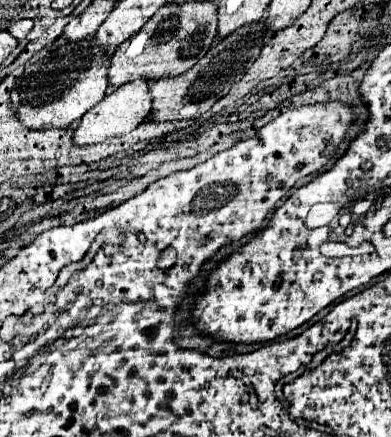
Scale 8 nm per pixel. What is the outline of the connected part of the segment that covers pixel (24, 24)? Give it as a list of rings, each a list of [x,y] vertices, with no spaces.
[[[20,19],[20,21],[16,21],[16,23],[12,23],[10,27],[8,27],[8,31],[18,39],[18,41],[22,41],[26,35],[28,35],[28,31],[32,29],[32,19]]]

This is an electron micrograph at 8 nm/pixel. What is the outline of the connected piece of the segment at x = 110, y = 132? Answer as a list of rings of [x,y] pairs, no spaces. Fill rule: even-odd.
[[[136,79],[130,81],[122,87],[118,87],[114,93],[108,93],[98,105],[94,105],[76,125],[74,135],[72,135],[72,145],[96,145],[96,143],[104,143],[106,139],[112,137],[122,137],[126,133],[130,133],[132,129],[136,129],[144,119],[146,113],[150,111],[150,93],[148,93],[148,81]]]

